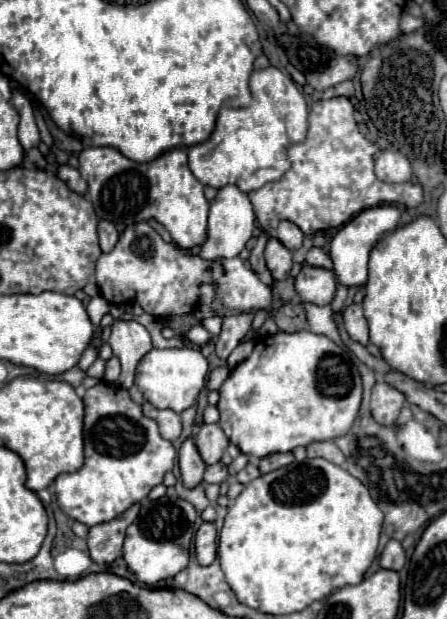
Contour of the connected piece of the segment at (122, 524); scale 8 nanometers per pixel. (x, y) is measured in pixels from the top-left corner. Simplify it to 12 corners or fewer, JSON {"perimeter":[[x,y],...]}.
{"perimeter":[[140,503],[108,523],[90,527],[88,551],[94,563],[120,557],[126,527]]}

